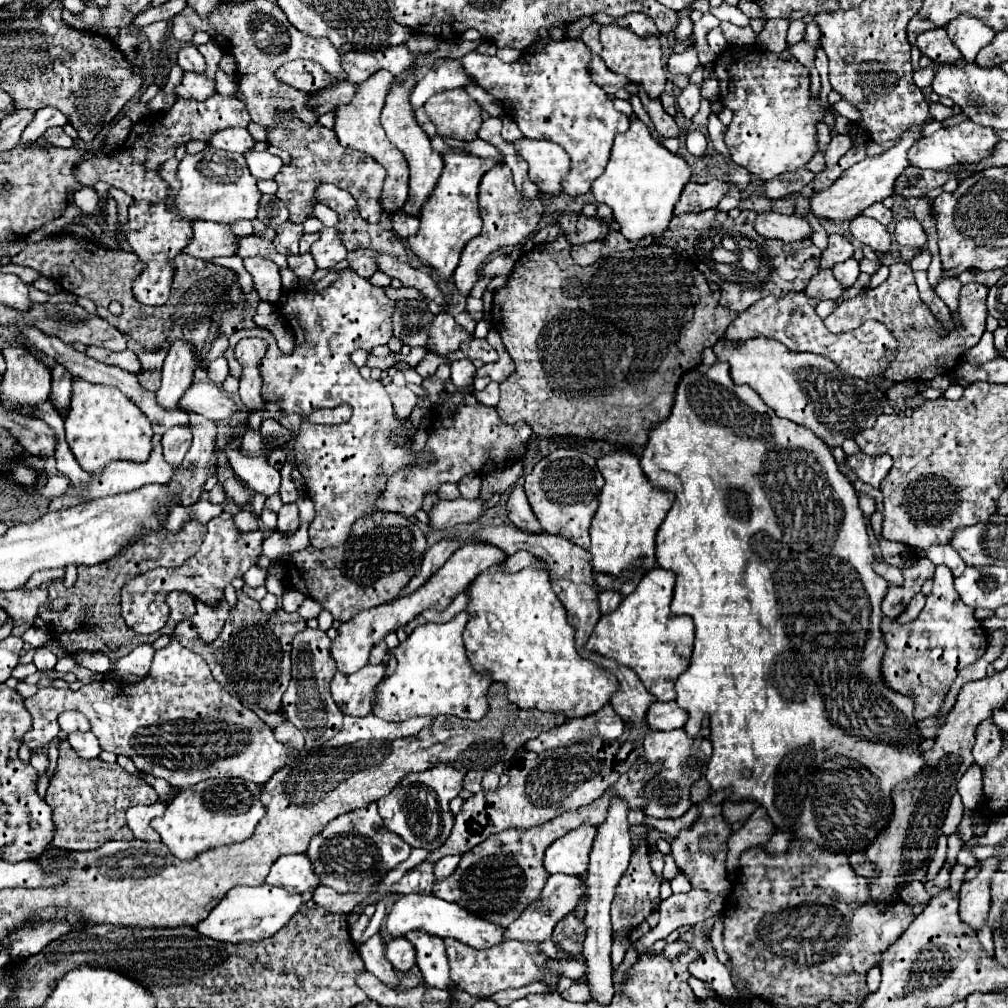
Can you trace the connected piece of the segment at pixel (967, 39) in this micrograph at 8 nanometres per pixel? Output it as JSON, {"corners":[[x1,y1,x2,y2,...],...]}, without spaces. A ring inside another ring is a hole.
{"corners":[[966,13,954,17,946,25,946,31,968,63,972,63,978,51,994,39,994,31,982,19,974,15,966,15]]}

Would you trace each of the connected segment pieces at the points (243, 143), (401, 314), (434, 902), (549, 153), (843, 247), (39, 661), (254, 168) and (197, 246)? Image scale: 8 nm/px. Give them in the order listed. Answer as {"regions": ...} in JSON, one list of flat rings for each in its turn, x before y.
{"regions":[[[232,127,232,129,222,129,218,133,214,133,208,141,208,145,224,149,224,151,236,151,236,153,246,153,252,149,254,139,250,137,250,133,242,127]],[[426,299,396,301,394,305,394,337,410,347,426,347,428,331,434,315,428,309]],[[402,895,394,905,392,911,386,915,386,929,384,929,390,937,406,937,406,933,410,931,424,931,428,935,436,935,436,937,452,937,456,941,462,941,466,945,472,945,476,949,486,949,486,947,494,947,502,941,502,933,504,929,488,923,472,913,468,913,466,909,442,901,434,895]],[[520,139,514,143,518,155,528,163,528,177,538,185,540,193,558,197,562,193,562,179,568,175,570,159,566,151,552,141]],[[832,233,828,235,828,249,822,251,822,267,832,267,834,263,840,263,840,261,846,261,850,259,854,253,854,247,848,239,844,239,842,235,838,233]],[[40,647,40,649,36,649,34,665,36,665,38,669,54,669,54,665,56,665,56,655,54,655,52,651,48,651,46,647]],[[250,151,246,153,246,161,248,161,250,173,258,179,272,179,282,167,282,159,268,151,260,151,260,153]],[[198,221,192,223,192,229,194,229,194,237,190,245,184,249,186,255,210,261,216,257,230,257,238,249,240,237,234,235,228,225]]]}

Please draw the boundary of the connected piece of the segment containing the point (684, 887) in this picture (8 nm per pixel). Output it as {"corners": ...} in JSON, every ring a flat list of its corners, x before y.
{"corners":[[682,871,670,881,670,885,672,885,672,891,674,891,674,893,688,893,688,891,692,889,688,877,686,877]]}

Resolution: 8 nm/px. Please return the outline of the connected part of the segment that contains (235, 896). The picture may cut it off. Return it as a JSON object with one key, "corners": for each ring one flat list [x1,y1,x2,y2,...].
{"corners":[[258,885,258,887,234,887,212,911,210,911,210,915,204,919,204,921,200,921,198,925,194,925,194,927,198,927,198,931,202,933,202,935,206,935,206,937,210,937,210,939,218,939,218,941,228,941,228,943,242,943,242,941,262,941,262,939,266,939,266,937,272,937,276,931,280,931,298,911,300,911,300,907,304,905,304,899,302,899,302,895,300,893,288,893,286,889,280,889,280,887,272,887,272,885]]}

